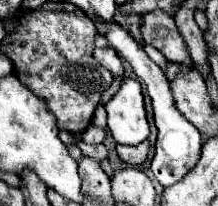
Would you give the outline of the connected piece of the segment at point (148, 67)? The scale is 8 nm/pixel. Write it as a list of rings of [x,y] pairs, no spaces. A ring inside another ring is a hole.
[[[94,17],[94,23],[102,25],[106,29],[106,39],[108,39],[108,45],[120,55],[124,57],[136,77],[140,81],[146,83],[146,91],[152,99],[152,105],[154,105],[154,119],[156,119],[156,127],[158,127],[158,139],[156,139],[156,153],[154,153],[154,159],[152,159],[152,173],[154,177],[160,181],[160,185],[164,187],[170,187],[174,183],[178,183],[200,159],[200,151],[202,151],[202,135],[200,131],[174,107],[174,99],[172,99],[172,91],[170,91],[170,81],[166,79],[164,71],[146,55],[144,47],[130,35],[130,31],[126,31],[122,25],[118,25],[116,21],[102,21],[102,19],[96,19]]]

